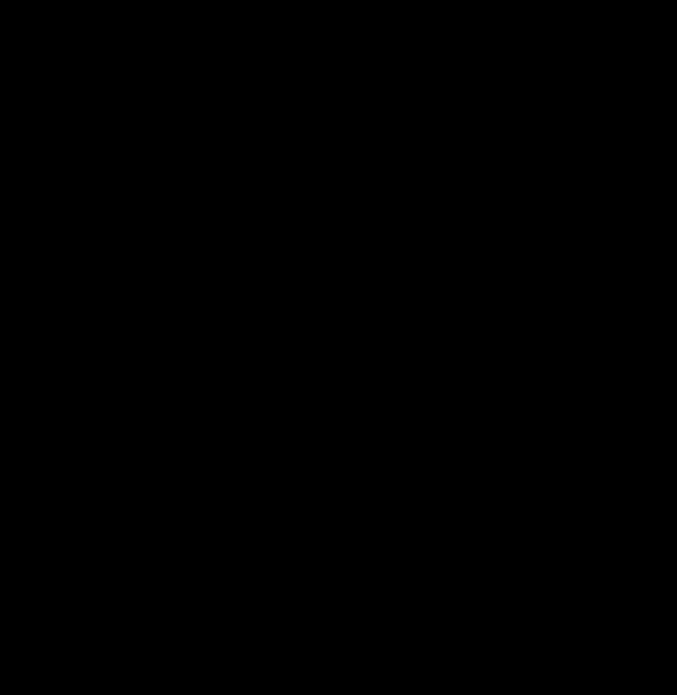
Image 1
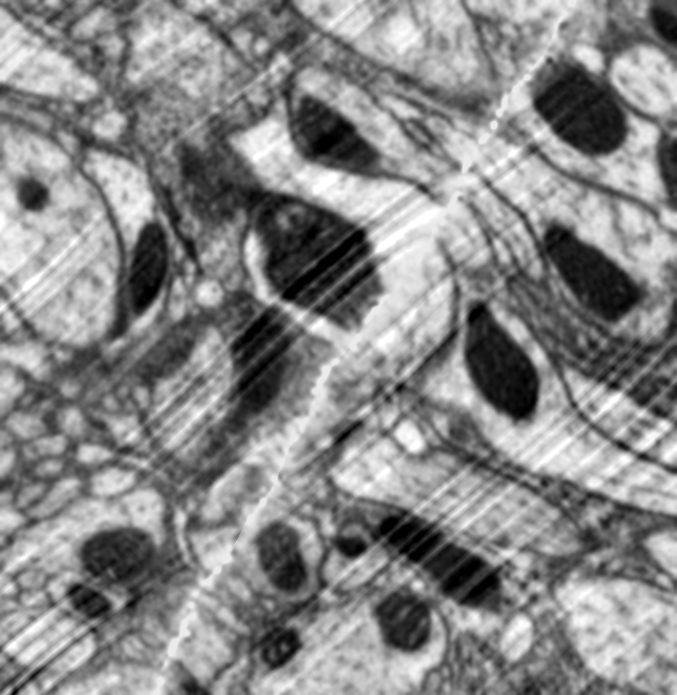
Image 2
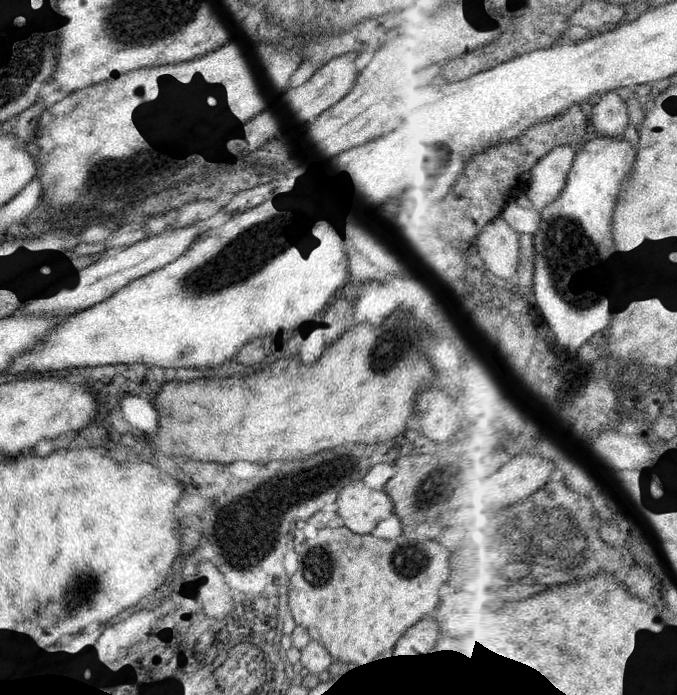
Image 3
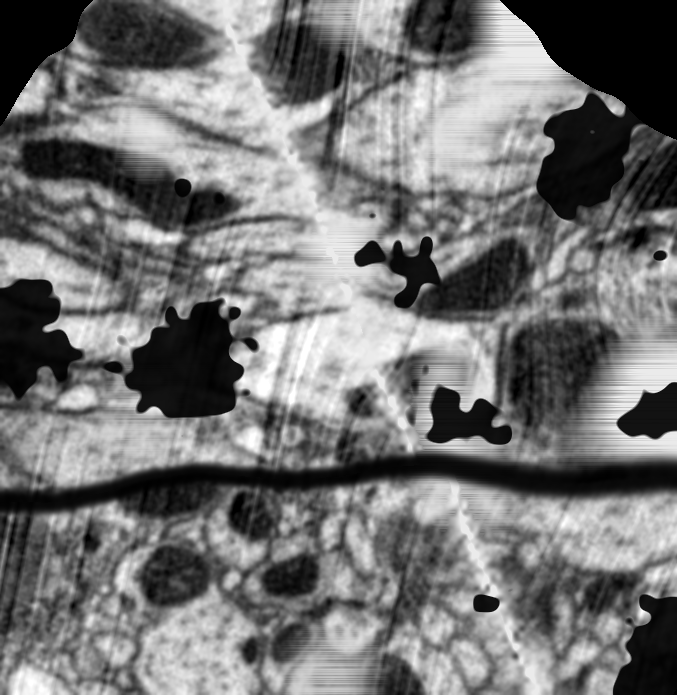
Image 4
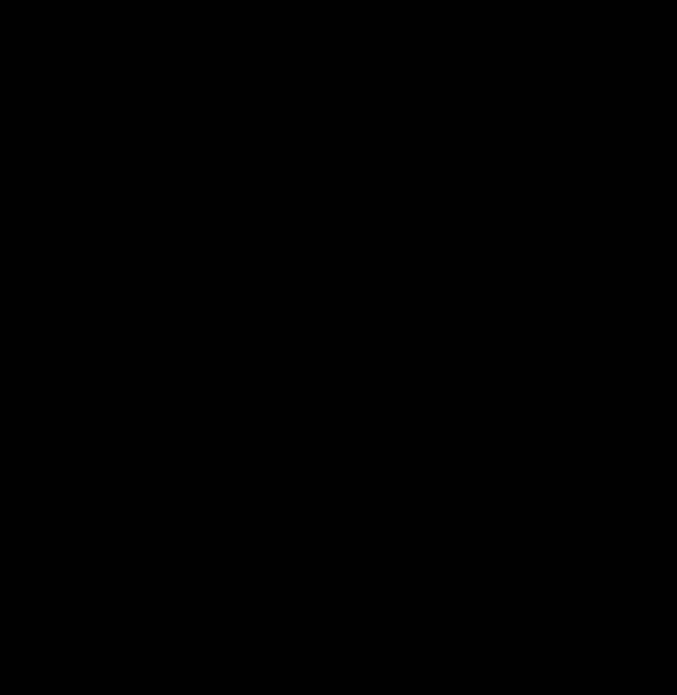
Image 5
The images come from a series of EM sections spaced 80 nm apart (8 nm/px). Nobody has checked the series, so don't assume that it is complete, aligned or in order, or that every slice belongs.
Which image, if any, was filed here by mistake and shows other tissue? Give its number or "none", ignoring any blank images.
none

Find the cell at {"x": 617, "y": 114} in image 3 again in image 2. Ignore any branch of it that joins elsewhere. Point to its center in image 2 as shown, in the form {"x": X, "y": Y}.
{"x": 107, "y": 126}

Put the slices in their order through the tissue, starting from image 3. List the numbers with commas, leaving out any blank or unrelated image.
3, 2, 4

